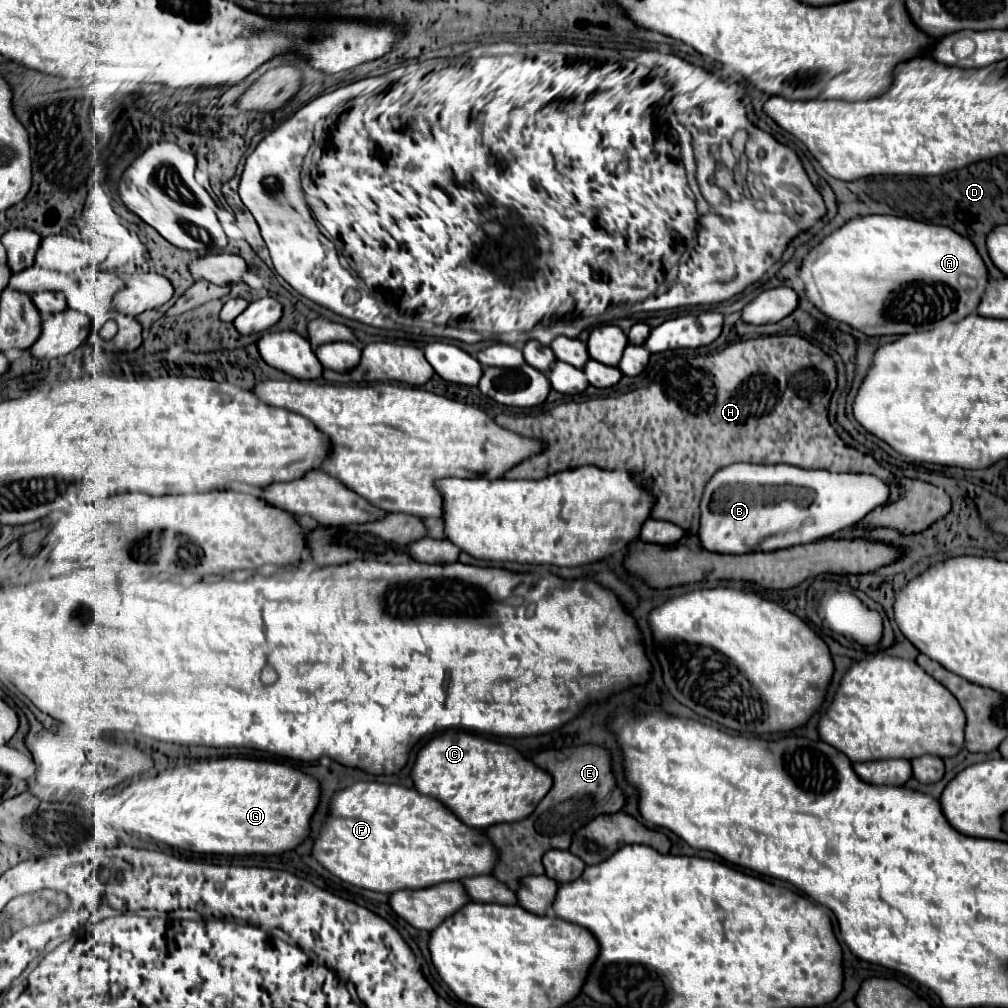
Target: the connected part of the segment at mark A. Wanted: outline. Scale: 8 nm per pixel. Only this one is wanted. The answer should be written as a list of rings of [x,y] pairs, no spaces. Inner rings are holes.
[[[860,216],[820,242],[800,266],[800,278],[814,306],[868,336],[932,330],[940,320],[958,322],[972,314],[988,288],[988,268],[968,238],[938,224],[898,216]]]

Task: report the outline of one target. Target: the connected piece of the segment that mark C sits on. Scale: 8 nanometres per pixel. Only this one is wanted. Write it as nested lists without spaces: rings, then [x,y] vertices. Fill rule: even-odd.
[[[454,728],[452,732],[446,730],[434,740],[430,740],[416,758],[412,768],[412,780],[420,794],[432,796],[448,806],[464,824],[472,828],[488,828],[500,822],[518,822],[524,820],[528,814],[534,812],[538,802],[548,794],[552,788],[552,776],[546,770],[540,770],[536,764],[526,760],[516,748],[500,742],[492,742],[488,738],[476,736],[466,730]]]

